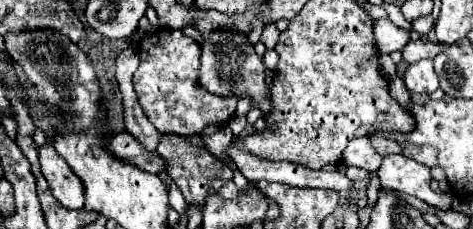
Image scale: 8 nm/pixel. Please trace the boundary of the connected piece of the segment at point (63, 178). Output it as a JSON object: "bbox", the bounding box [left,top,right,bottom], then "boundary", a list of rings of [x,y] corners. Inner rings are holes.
{"bbox":[38,145,83,209],"boundary":[[[53,145],[39,148],[38,158],[43,177],[49,183],[53,197],[67,209],[81,209],[83,207],[83,185],[79,177],[67,167],[65,159],[59,155]]]}

